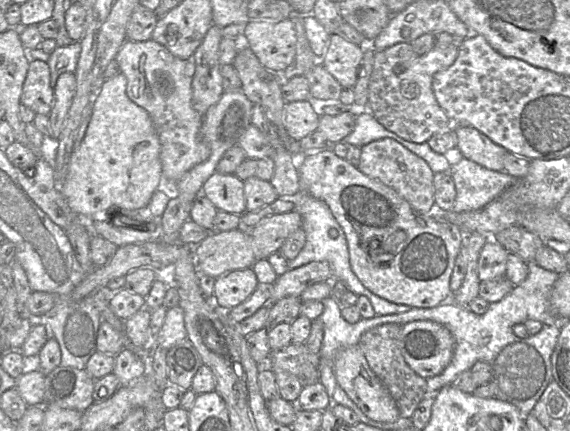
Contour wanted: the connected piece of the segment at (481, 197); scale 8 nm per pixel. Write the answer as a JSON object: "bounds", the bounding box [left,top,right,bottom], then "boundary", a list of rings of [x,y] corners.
{"bounds":[449,157,516,212],"boundary":[[[464,157],[451,162],[449,174],[456,189],[454,212],[485,207],[516,180],[504,171],[489,170]]]}

